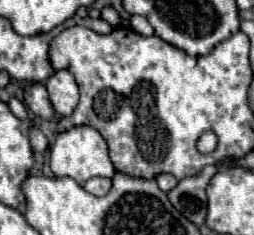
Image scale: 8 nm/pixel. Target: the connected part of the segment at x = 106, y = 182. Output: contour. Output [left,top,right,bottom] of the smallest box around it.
[83,177,111,195]

